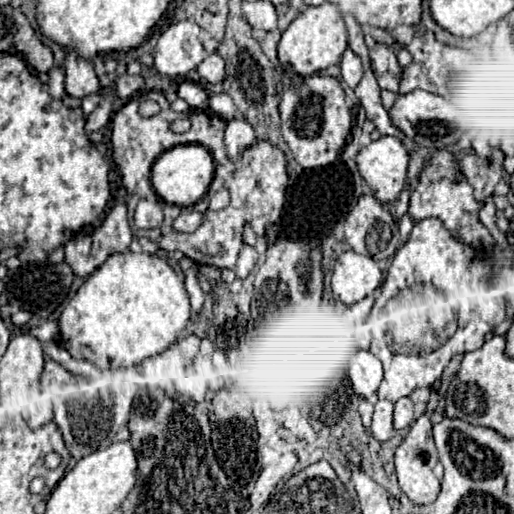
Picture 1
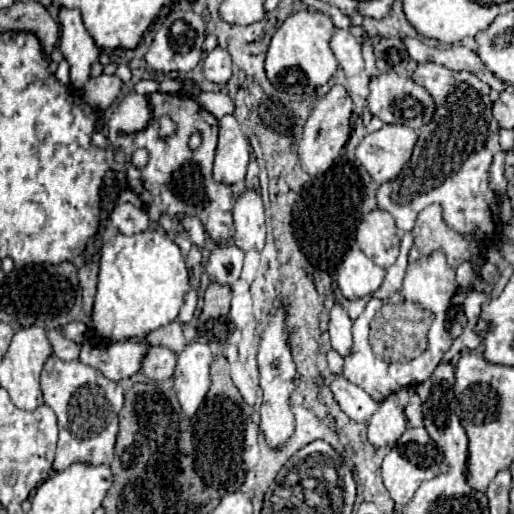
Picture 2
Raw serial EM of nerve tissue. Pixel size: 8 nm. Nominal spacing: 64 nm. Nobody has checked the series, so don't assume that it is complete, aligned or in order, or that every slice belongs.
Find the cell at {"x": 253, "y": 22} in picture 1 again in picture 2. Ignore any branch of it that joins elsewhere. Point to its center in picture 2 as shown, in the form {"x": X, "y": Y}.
{"x": 240, "y": 9}

